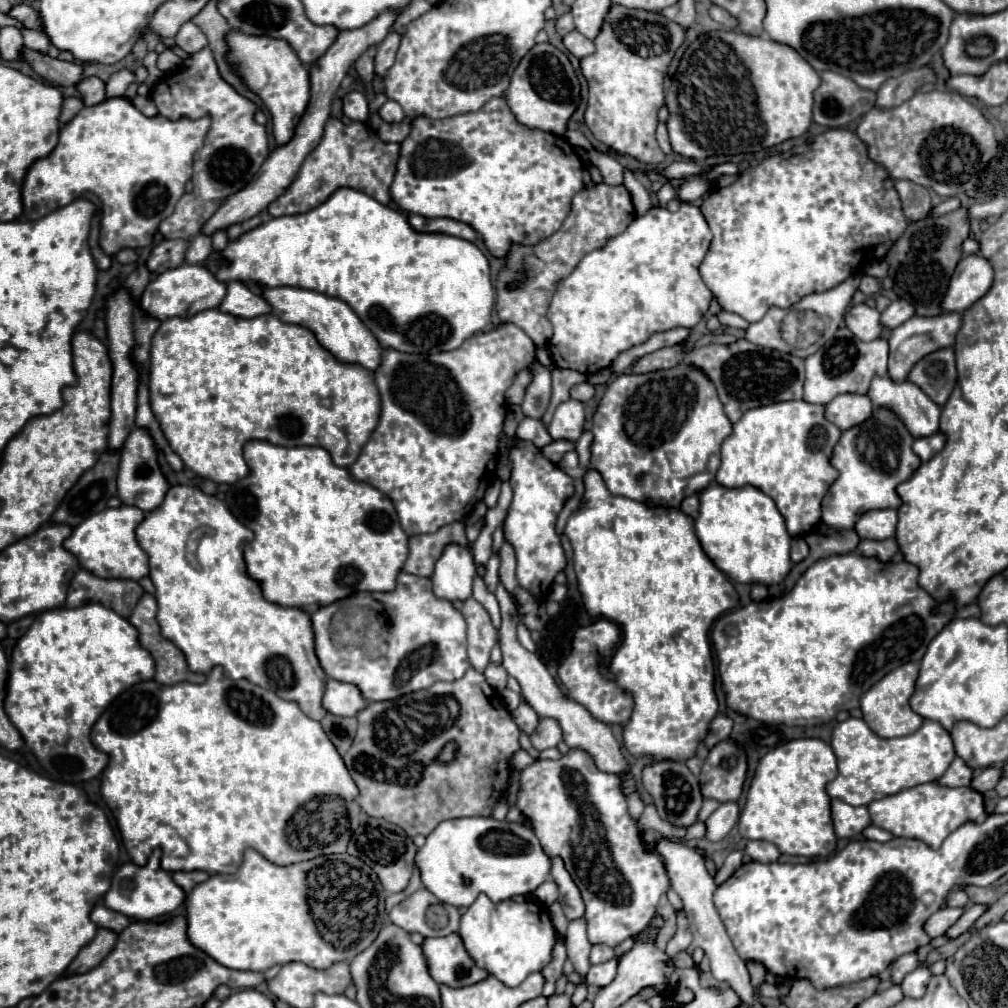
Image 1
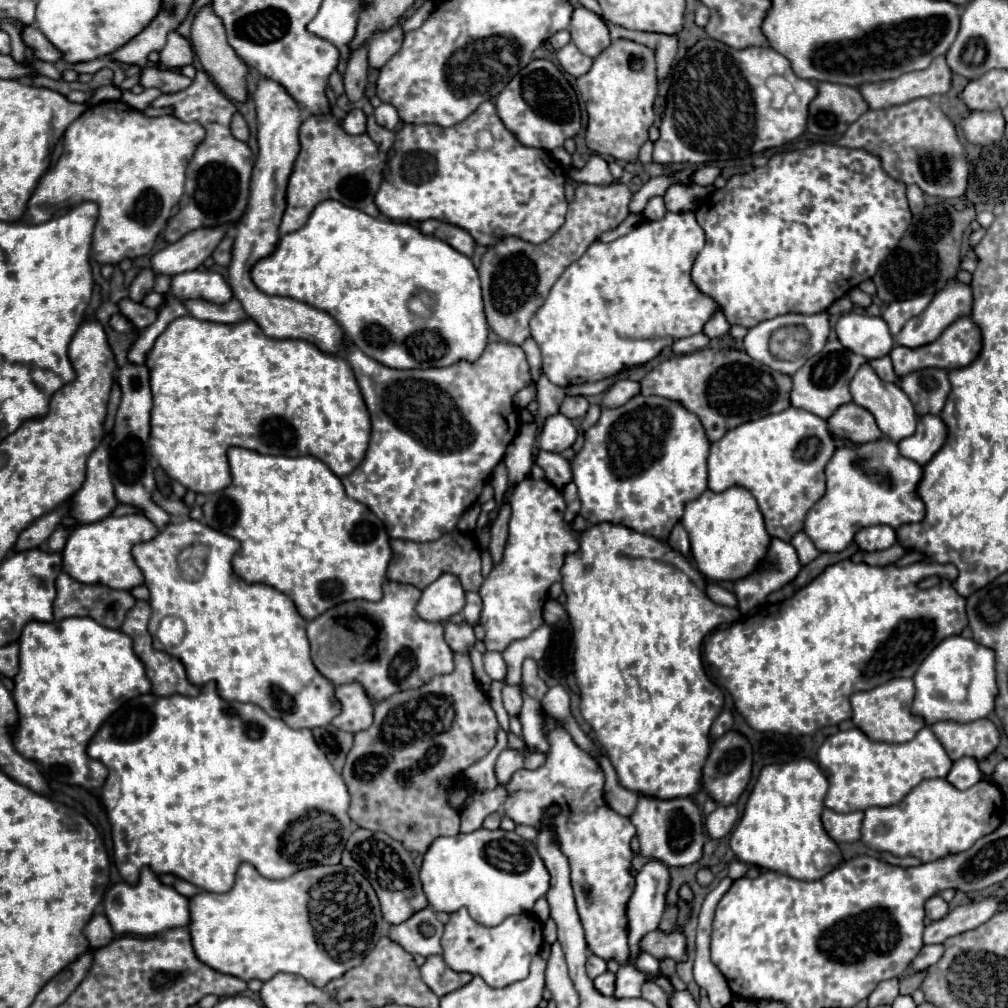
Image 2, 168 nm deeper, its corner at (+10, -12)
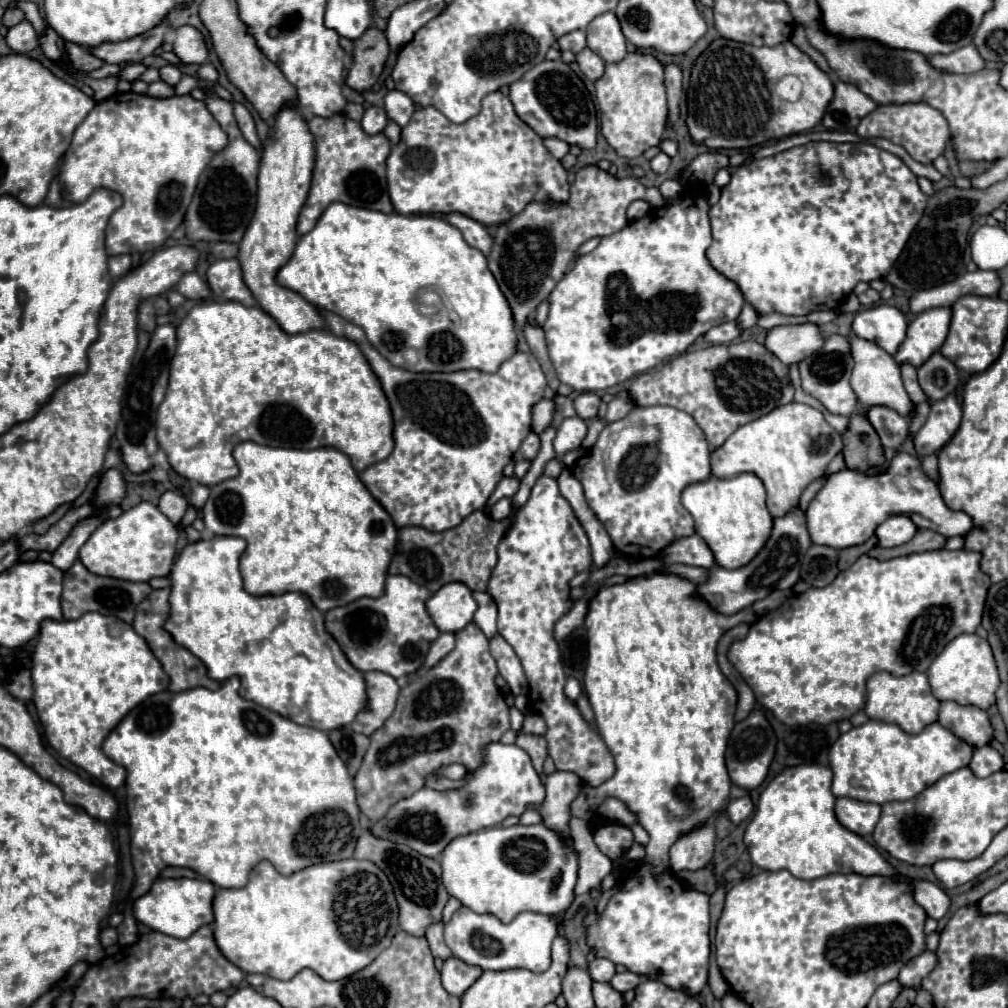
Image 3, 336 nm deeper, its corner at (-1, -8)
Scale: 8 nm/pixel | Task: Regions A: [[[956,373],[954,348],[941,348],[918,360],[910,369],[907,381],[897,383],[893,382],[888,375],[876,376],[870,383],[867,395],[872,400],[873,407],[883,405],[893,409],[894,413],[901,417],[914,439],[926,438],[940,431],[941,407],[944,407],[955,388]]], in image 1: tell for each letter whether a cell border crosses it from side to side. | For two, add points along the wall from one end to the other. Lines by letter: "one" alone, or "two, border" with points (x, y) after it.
A: two, border (906, 381), (915, 383), (940, 407)

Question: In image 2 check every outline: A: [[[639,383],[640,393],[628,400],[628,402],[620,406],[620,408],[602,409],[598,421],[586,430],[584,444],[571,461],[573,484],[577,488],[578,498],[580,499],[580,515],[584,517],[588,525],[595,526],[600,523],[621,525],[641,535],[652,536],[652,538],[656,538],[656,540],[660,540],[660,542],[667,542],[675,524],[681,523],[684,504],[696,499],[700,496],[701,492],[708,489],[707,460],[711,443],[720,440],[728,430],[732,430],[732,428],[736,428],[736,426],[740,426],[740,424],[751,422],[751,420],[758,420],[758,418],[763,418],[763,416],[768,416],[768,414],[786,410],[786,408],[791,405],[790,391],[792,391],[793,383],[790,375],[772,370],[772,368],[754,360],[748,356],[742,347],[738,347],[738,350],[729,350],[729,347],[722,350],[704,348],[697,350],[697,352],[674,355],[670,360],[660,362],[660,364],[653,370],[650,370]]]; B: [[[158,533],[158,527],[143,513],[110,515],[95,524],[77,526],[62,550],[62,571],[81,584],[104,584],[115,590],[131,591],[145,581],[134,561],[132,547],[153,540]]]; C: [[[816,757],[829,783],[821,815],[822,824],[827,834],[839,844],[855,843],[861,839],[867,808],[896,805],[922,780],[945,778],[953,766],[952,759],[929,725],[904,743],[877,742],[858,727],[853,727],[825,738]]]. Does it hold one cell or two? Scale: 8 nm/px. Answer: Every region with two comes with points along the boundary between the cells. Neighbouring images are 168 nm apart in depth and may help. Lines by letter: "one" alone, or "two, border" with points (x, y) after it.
A: two, border (639, 394), (659, 395), (678, 402), (696, 416), (703, 427), (705, 437), (710, 443)
B: one
C: two, border (825, 807), (841, 812), (863, 811)

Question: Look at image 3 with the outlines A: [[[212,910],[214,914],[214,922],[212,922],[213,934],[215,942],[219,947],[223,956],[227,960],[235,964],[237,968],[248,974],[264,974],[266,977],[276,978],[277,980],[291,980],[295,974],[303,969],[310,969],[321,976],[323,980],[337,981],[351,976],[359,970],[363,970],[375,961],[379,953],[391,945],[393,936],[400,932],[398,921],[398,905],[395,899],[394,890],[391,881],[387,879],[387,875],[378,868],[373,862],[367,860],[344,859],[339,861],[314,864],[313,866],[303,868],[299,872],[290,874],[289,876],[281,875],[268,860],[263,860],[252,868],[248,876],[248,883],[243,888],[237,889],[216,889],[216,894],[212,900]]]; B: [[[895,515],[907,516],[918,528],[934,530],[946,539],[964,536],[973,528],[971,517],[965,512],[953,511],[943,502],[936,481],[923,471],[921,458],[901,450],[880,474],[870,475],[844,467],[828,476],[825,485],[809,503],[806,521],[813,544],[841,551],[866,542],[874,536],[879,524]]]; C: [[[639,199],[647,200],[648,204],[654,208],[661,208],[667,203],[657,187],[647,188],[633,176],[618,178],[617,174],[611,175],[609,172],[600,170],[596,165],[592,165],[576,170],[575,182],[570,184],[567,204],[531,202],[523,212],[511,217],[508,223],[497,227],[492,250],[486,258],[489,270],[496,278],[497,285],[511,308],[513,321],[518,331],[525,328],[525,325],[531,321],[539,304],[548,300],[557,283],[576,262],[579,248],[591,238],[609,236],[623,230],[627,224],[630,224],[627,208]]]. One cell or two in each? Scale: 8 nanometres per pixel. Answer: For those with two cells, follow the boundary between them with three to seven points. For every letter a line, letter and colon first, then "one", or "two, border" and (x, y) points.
A: one
B: one
C: one

